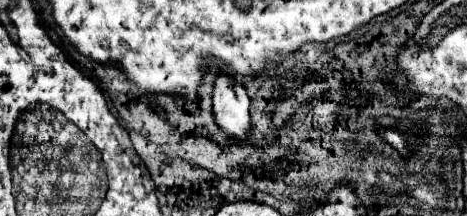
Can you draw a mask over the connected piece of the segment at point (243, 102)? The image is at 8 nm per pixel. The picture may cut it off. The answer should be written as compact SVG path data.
M218 73L212 91L216 123L234 139L246 139L250 131L250 97L246 87L226 73Z

